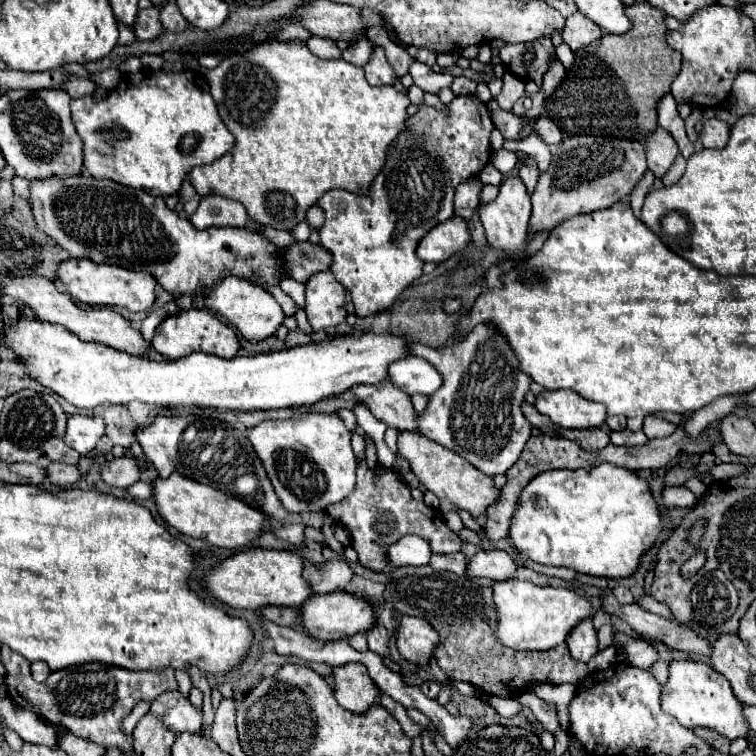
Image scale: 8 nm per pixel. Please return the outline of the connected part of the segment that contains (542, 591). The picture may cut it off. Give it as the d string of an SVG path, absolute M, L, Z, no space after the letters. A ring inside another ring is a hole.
M508 579L494 583L494 603L498 609L498 639L512 649L548 651L566 641L568 633L584 619L592 619L594 611L586 597L568 587L538 587L528 581Z

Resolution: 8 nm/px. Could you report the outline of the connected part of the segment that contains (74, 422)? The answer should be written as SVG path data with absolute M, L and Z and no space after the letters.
M72 415L66 429L66 445L76 449L80 455L86 455L96 447L104 435L104 419L98 415Z

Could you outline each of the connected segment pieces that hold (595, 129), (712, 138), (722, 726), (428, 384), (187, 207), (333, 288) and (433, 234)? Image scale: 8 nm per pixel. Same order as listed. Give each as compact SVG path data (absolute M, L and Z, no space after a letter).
M640 1L630 5L626 13L632 19L632 29L626 35L604 35L600 41L578 51L574 69L568 71L566 81L544 103L566 135L586 133L646 143L658 127L656 107L680 73L682 55L666 43L664 11Z
M716 117L708 119L700 131L700 141L708 149L724 149L728 143L728 137L730 137L730 125Z
M672 661L670 679L662 687L662 709L674 715L684 727L708 727L722 733L728 739L748 737L750 727L742 715L744 703L738 703L728 679L714 671L708 663L700 661Z
M406 357L390 365L390 381L404 393L432 395L444 383L442 375L426 359Z
M186 179L184 181L184 185L182 185L182 189L180 189L180 201L182 201L182 205L184 205L184 211L188 213L188 219L194 215L194 211L198 209L198 203L200 203L200 195L196 193L196 189L192 187L192 183Z
M330 271L316 273L306 283L304 311L314 331L336 327L346 319L346 289Z
M452 217L440 225L436 225L418 245L416 255L422 261L442 263L458 251L464 251L470 241L468 221L462 217Z

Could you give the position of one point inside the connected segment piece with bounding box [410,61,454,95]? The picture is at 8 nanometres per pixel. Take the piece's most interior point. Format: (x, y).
(430, 81)

